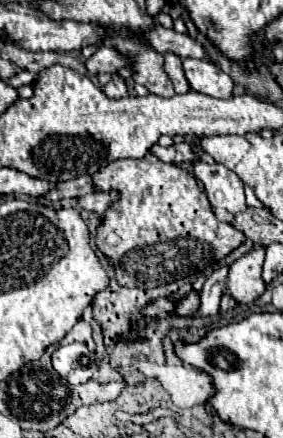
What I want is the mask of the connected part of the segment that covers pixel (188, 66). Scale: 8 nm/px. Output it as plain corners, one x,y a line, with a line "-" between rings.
187,58
183,60
183,70
189,80
189,86
195,92
213,96
213,98
229,98
233,96
233,80
215,64
207,60
195,60

